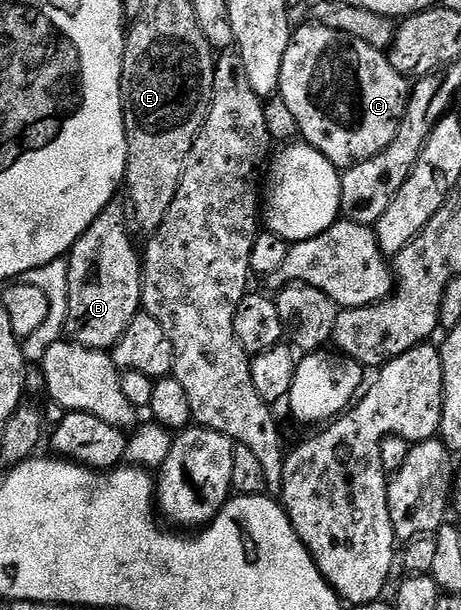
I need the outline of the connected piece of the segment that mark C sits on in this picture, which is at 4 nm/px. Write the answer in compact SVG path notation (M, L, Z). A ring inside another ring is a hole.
M308 23L308 25L301 26L300 29L298 26L292 32L289 51L285 51L285 59L281 63L281 79L279 80L278 96L285 99L286 105L289 106L289 111L293 111L293 115L297 118L299 137L306 144L312 145L317 151L321 151L321 155L325 155L325 159L329 159L329 163L333 163L336 169L344 171L366 160L373 159L379 152L385 151L389 143L392 143L394 136L397 135L398 125L402 121L403 113L406 111L409 96L409 81L408 78L401 76L390 65L384 50L369 47L369 43L361 43L361 39L353 39L341 31L333 31L324 25Z

